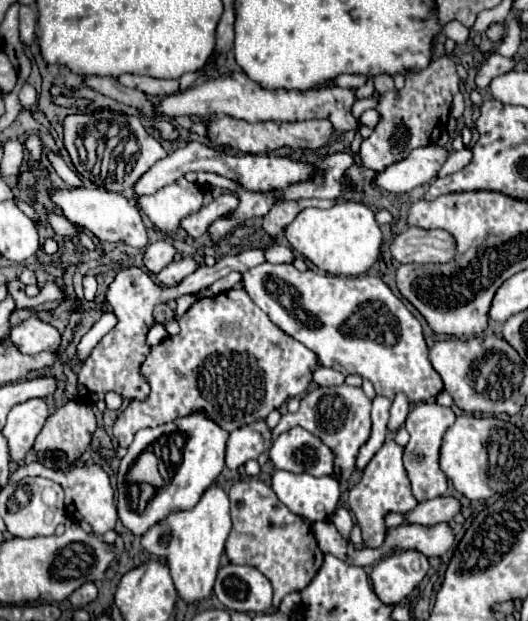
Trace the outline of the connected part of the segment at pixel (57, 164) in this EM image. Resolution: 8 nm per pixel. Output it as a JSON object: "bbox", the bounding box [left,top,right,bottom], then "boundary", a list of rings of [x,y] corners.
{"bbox":[46,151,82,187],"boundary":[[[48,151],[48,153],[46,153],[46,159],[50,161],[50,167],[58,173],[58,177],[60,177],[66,185],[70,185],[70,187],[80,187],[80,185],[82,185],[82,181],[78,179],[78,175],[76,175],[76,173],[62,161],[60,155]]]}

